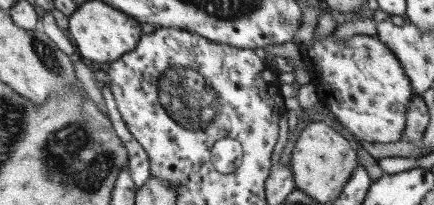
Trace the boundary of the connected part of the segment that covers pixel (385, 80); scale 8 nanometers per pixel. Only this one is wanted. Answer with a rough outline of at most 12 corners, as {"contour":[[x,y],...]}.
{"contour":[[314,36],[319,102],[359,141],[404,139],[413,82],[380,37]]}

